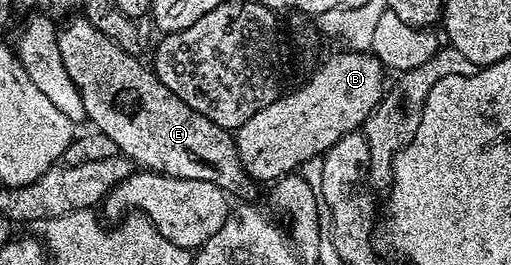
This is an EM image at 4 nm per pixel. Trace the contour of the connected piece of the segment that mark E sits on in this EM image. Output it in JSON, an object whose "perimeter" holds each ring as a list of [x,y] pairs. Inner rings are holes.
{"perimeter":[[[74,16],[67,21],[66,27],[61,27],[61,29],[58,30],[58,43],[60,44],[60,56],[61,59],[64,62],[64,68],[68,71],[68,76],[72,77],[72,82],[76,84],[77,90],[80,92],[81,99],[84,101],[84,110],[86,112],[86,118],[91,121],[95,126],[93,126],[99,133],[104,134],[108,136],[110,140],[114,144],[116,144],[119,153],[122,154],[123,157],[129,159],[131,162],[133,162],[137,167],[140,167],[141,169],[144,169],[148,172],[153,172],[156,174],[167,174],[168,176],[172,176],[173,178],[183,178],[184,180],[208,180],[212,184],[216,184],[218,187],[221,188],[221,190],[225,190],[227,195],[233,196],[234,194],[236,197],[238,197],[238,200],[250,200],[253,198],[250,198],[254,194],[254,189],[256,189],[256,183],[253,178],[250,177],[249,174],[246,173],[245,168],[242,167],[242,161],[240,160],[240,156],[238,155],[238,144],[235,138],[235,135],[231,133],[231,131],[225,130],[224,128],[220,128],[218,124],[212,124],[212,120],[208,120],[208,116],[204,116],[200,112],[196,112],[192,109],[188,104],[184,104],[184,100],[180,100],[180,96],[176,96],[171,90],[169,90],[166,85],[161,82],[161,80],[156,77],[156,75],[153,72],[153,69],[146,65],[144,66],[140,61],[142,61],[137,55],[130,54],[128,52],[124,52],[124,48],[120,48],[116,44],[112,44],[112,40],[108,40],[108,36],[104,36],[104,32],[96,32],[96,28],[92,28],[92,24],[84,17],[84,16]]]}

